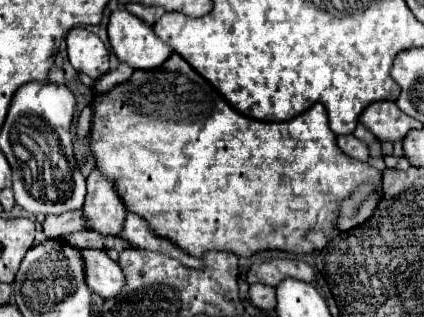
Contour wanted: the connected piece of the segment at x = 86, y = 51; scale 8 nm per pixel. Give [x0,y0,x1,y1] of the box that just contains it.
[67,28,109,80]

